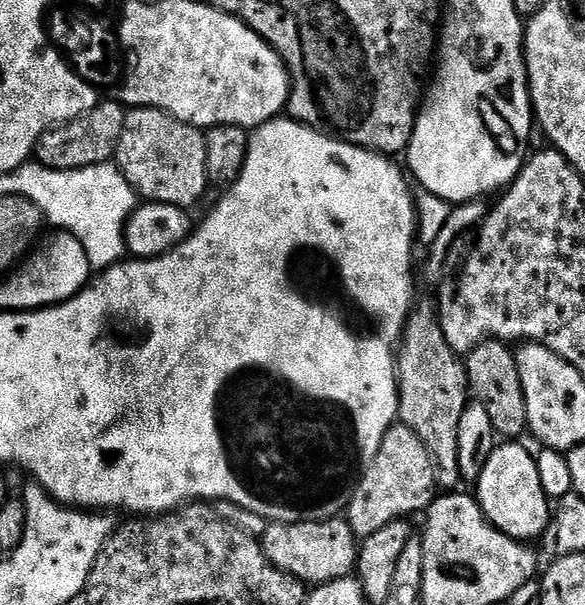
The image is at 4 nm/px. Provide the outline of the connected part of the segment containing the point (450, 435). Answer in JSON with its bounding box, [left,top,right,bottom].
[395,303,471,490]

